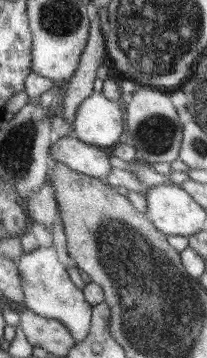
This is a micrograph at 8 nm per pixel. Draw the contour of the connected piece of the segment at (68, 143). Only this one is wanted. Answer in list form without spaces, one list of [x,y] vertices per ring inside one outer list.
[[[72,135],[58,138],[50,147],[50,157],[55,161],[66,165],[71,171],[100,180],[111,169],[110,156],[108,150],[83,143]]]

